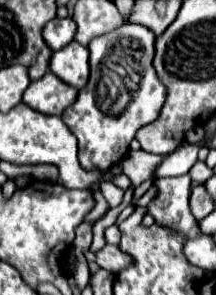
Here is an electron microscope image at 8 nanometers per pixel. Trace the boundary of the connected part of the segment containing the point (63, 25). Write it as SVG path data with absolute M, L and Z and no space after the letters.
M56 17L56 19L46 23L42 35L44 35L44 41L48 43L48 47L52 51L58 51L58 49L66 47L74 39L76 23L70 17L66 17L66 19L58 19Z

